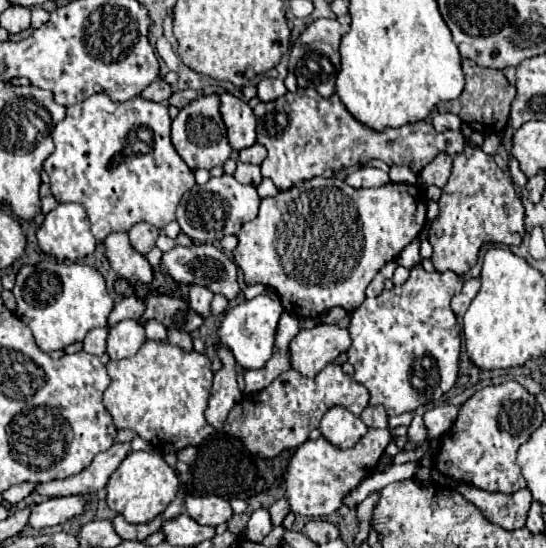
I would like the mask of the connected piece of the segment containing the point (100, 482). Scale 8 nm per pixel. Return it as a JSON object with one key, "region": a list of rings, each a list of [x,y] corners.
{"region":[[[116,442],[108,452],[98,454],[92,464],[82,470],[82,474],[58,480],[58,482],[46,482],[36,484],[34,494],[40,496],[68,496],[68,494],[90,494],[98,492],[106,486],[110,474],[120,466],[120,462],[128,456],[130,444],[128,442]]]}

